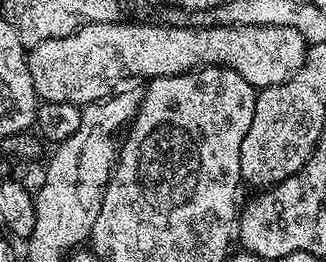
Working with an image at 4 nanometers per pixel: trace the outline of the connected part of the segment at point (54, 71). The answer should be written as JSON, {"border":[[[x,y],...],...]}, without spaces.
{"border":[[[113,22],[110,24],[81,24],[77,32],[66,34],[62,38],[50,38],[46,42],[37,44],[35,48],[27,53],[28,69],[30,70],[30,78],[34,82],[34,90],[37,97],[41,101],[49,100],[50,102],[70,102],[71,104],[95,104],[97,100],[105,100],[111,95],[109,80],[120,80],[130,76],[144,76],[145,81],[150,81],[155,76],[177,76],[183,72],[191,72],[197,68],[205,66],[219,66],[221,68],[229,68],[238,74],[242,74],[242,78],[246,78],[246,82],[250,82],[253,88],[259,90],[261,88],[269,88],[275,84],[286,82],[295,72],[302,66],[304,61],[304,53],[306,45],[302,34],[298,34],[296,30],[290,30],[286,26],[201,26],[198,28],[190,28],[187,26],[173,26],[167,22],[161,24],[120,24],[121,22]]]}

